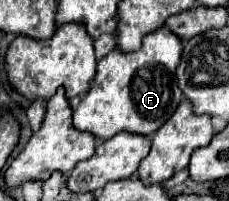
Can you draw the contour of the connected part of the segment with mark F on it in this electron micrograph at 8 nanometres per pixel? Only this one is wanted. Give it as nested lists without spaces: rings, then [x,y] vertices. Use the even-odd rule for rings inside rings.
[[[164,26],[156,32],[150,32],[144,38],[142,48],[136,52],[122,52],[114,48],[98,62],[92,88],[74,110],[74,126],[78,130],[88,130],[96,138],[104,140],[122,130],[152,136],[172,116],[184,98],[184,92],[180,86],[176,86],[176,66],[180,64],[180,54],[182,38],[168,34]]]

